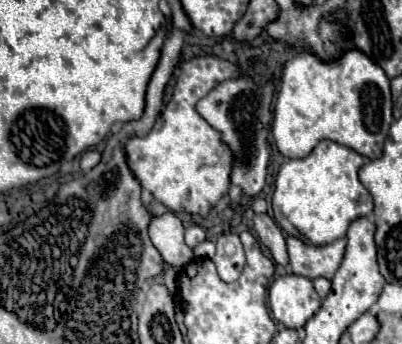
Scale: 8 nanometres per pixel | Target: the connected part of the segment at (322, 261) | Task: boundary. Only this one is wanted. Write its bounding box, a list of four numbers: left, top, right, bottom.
[287,236,345,278]

